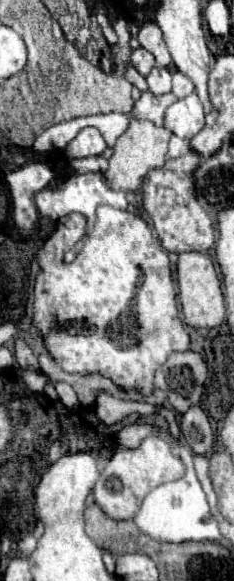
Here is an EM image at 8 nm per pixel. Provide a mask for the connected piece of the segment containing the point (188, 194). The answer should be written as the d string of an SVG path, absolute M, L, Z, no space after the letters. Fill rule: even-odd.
M188 151L182 157L168 159L164 167L150 171L142 179L142 203L152 221L156 223L158 237L166 251L184 253L184 251L208 251L214 245L214 227L206 211L202 209L196 187L194 171L198 169L202 157L194 151Z

